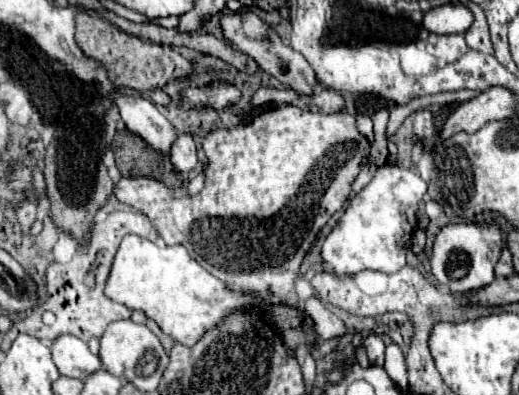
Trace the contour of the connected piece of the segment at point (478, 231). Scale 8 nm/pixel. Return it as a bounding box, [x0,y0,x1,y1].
[431,221,503,293]

